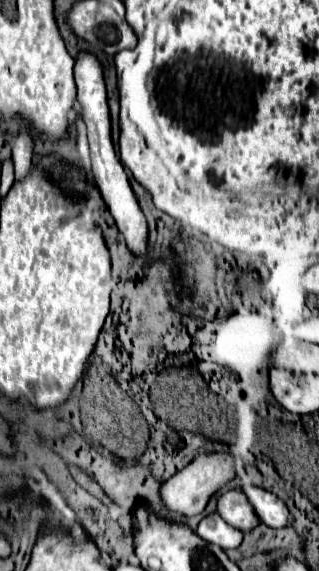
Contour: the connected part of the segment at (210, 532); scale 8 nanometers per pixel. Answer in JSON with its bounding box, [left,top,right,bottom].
[197,512,243,550]

